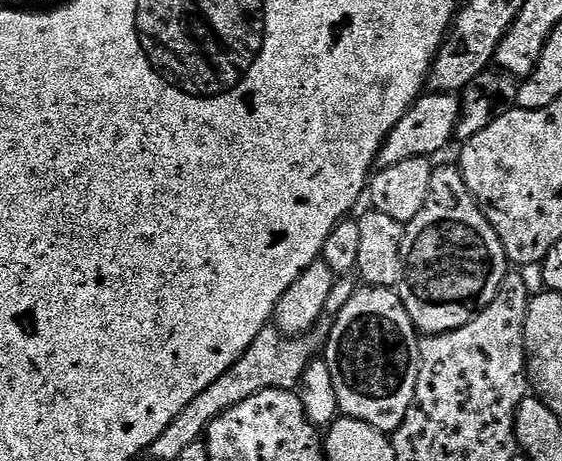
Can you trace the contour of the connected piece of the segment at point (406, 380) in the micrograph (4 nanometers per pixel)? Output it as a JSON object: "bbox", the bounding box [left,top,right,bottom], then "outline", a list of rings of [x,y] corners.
{"bbox":[325,286,419,433],"outline":[[[360,286],[356,295],[347,299],[347,304],[339,311],[335,324],[330,324],[325,346],[325,358],[329,365],[329,374],[333,376],[333,389],[337,393],[339,410],[348,419],[365,421],[378,431],[394,433],[405,421],[405,413],[409,413],[409,405],[413,405],[413,397],[417,389],[417,373],[419,372],[419,340],[413,321],[399,299],[398,290],[390,287]]]}

